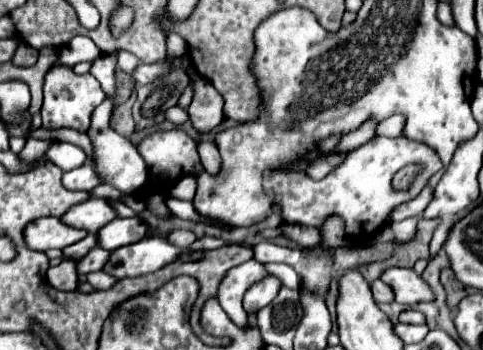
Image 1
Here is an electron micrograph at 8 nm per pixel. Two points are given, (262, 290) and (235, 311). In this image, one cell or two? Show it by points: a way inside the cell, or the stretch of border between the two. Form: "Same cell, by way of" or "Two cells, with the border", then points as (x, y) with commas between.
Two cells, with the border (248, 312), (245, 311), (242, 304), (245, 293), (251, 288), (253, 283), (257, 283), (257, 281), (260, 281), (268, 274)

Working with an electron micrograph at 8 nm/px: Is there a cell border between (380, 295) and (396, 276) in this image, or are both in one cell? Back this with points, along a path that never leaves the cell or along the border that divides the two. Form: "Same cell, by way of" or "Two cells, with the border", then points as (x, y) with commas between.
Two cells, with the border (380, 278), (380, 280), (383, 281), (383, 283), (386, 283), (388, 286), (392, 287), (394, 293), (394, 302)

